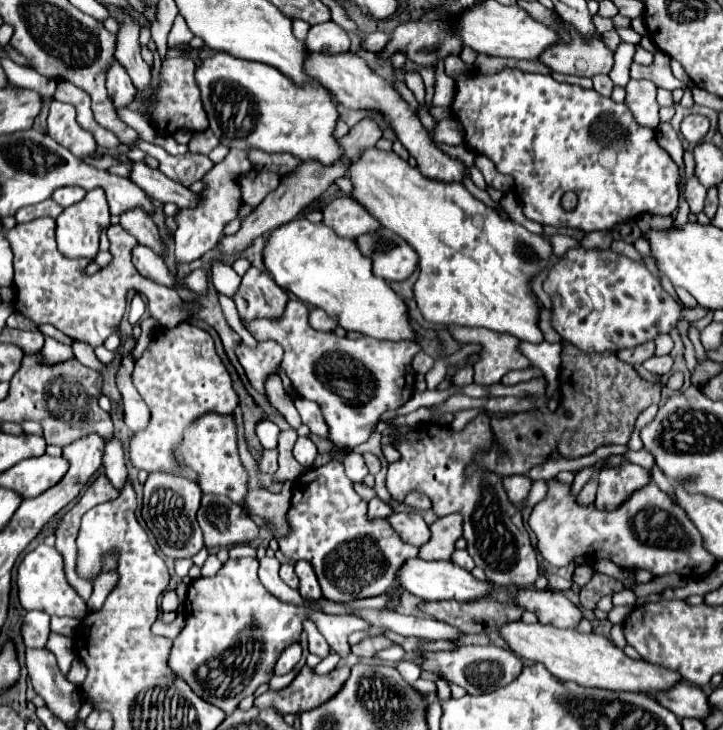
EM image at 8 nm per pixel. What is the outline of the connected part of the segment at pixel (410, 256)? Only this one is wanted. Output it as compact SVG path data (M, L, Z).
M391 230L365 234L357 244L373 260L373 274L387 282L407 280L419 264L419 254Z

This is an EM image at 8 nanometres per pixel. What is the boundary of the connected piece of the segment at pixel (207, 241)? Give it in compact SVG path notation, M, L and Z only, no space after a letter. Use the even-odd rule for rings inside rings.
M229 150L225 160L215 164L205 174L205 178L203 178L207 182L207 188L203 192L205 200L195 210L185 210L185 208L179 210L179 214L175 218L177 220L177 230L175 230L175 264L177 266L201 258L203 254L213 250L215 244L223 238L223 226L237 216L237 208L241 202L241 194L239 194L239 186L235 184L235 178L249 170L251 170L251 164L247 160L247 152Z

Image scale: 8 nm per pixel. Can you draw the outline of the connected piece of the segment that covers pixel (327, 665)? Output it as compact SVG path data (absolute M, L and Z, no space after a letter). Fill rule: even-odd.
M330 653L329 656L327 656L317 666L314 667L315 673L319 675L329 673L331 670L336 668L339 660L340 657L338 654L334 653L331 655Z

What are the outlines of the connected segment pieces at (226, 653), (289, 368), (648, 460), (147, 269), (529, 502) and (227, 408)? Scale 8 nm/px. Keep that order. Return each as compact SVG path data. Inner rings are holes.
M229 558L215 576L191 580L189 590L187 590L187 600L185 600L185 622L187 624L181 630L181 634L173 640L171 654L169 654L169 668L173 670L173 674L183 678L195 690L195 694L199 698L221 708L225 714L233 714L233 710L237 710L239 702L245 696L251 696L261 684L269 682L275 676L273 666L275 666L277 658L281 656L281 652L287 646L299 642L301 624L305 618L323 620L323 636L333 650L339 650L341 658L345 658L351 652L349 642L347 642L349 634L369 628L369 624L361 618L331 616L331 614L313 610L311 606L295 606L295 604L279 600L259 582L257 566L259 566L257 558L237 558L237 560Z
M289 300L287 306L285 306L285 312L281 314L281 318L253 320L245 328L259 342L275 340L277 344L281 344L281 348L285 352L281 368L287 374L287 378L291 380L293 390L299 396L303 396L307 400L313 400L321 406L325 424L329 426L329 440L333 444L355 448L357 444L365 442L371 436L379 416L385 410L395 410L411 398L413 382L415 382L415 372L411 368L411 360L421 348L415 342L381 342L381 340L373 340L373 338L367 338L367 336L349 340L349 338L339 338L331 332L317 332L309 326L307 312L309 310L303 302Z
M643 448L643 450L639 450L639 452L631 452L631 454L627 454L627 458L629 458L631 462L647 468L647 470L651 470L651 468L655 466L655 458L653 458L653 454L651 454L647 448Z
M137 244L133 248L133 254L131 254L131 260L133 260L133 266L139 270L139 274L159 282L159 284L165 284L165 286L175 286L177 278L175 274L171 274L165 266L165 262L153 254L153 250L149 250L149 246L141 246Z
M539 480L533 483L527 500L520 506L523 520L526 524L532 508L545 498L547 490L547 480Z
M181 322L167 332L159 330L135 362L131 380L151 410L151 422L143 432L133 436L129 458L133 466L147 472L173 472L177 464L171 450L179 444L185 426L205 412L231 414L239 404L231 376L215 352L213 338L189 322Z

